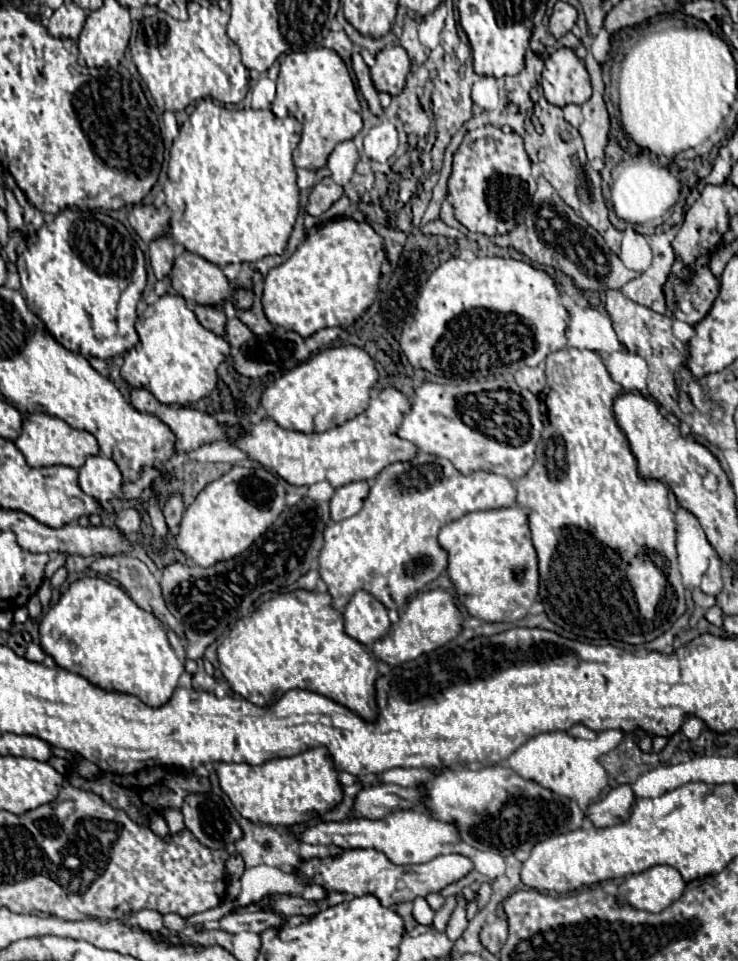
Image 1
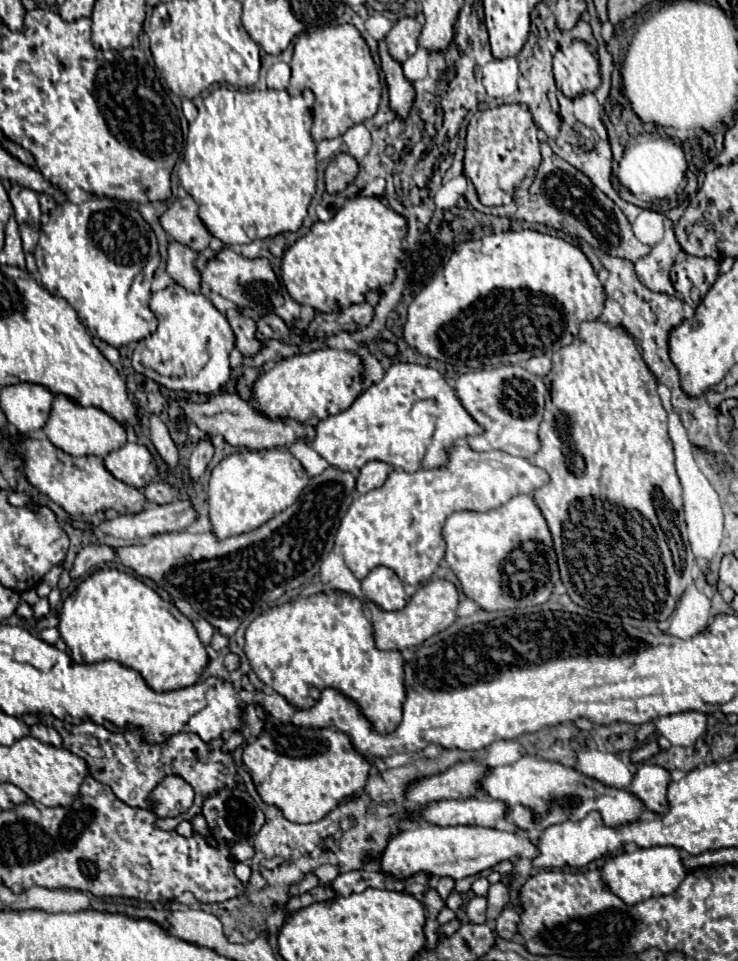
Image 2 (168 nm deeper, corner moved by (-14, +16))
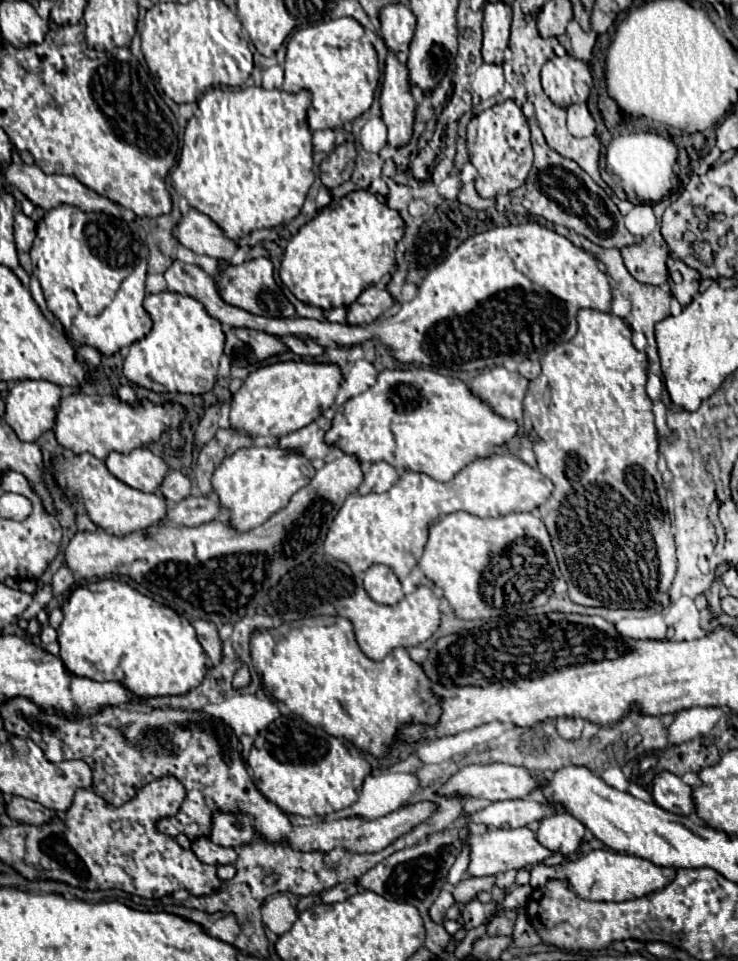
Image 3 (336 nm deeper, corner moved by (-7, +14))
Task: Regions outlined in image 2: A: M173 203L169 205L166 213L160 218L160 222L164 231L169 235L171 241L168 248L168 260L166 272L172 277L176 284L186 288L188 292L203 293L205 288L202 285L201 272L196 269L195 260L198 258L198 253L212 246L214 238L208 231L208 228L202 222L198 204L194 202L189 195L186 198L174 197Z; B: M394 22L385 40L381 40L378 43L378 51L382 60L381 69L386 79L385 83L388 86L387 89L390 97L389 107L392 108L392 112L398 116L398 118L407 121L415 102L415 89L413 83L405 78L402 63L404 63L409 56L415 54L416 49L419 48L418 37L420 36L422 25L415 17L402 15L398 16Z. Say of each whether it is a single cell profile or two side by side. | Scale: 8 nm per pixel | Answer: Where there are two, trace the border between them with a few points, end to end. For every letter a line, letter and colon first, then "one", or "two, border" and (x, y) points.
A: two, border (171, 240), (174, 239), (179, 243), (187, 245), (197, 253)
B: two, border (385, 40), (389, 53), (401, 63)

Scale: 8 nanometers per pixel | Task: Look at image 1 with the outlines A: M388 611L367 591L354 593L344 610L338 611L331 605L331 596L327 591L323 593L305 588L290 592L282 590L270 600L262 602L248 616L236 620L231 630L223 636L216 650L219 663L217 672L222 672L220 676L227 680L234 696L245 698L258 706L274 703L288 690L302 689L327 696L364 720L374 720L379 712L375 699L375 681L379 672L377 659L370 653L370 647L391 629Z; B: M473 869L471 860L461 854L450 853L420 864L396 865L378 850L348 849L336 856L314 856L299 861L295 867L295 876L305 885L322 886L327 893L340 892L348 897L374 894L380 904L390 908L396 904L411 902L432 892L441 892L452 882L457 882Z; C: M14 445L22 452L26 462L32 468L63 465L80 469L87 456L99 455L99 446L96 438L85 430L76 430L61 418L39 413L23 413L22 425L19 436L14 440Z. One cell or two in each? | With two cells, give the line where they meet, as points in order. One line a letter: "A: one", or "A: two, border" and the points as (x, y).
A: two, border (343, 611), (344, 630), (369, 648)
B: one
C: one

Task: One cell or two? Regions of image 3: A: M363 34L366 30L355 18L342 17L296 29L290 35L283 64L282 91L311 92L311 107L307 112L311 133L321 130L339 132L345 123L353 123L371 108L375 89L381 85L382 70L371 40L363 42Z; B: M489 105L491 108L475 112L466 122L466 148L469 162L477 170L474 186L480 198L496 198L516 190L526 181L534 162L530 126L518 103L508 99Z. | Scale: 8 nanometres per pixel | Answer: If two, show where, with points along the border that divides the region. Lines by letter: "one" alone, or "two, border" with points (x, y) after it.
A: one
B: one

